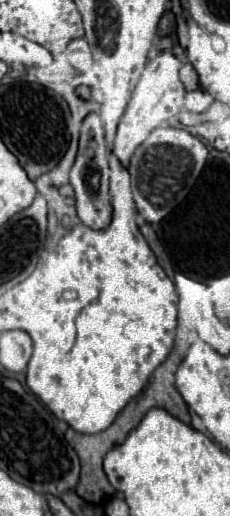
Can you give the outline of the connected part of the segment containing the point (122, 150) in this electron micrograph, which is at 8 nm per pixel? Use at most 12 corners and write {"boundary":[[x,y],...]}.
{"boundary":[[173,38],[135,86],[111,152],[123,168],[153,128],[183,106]]}

